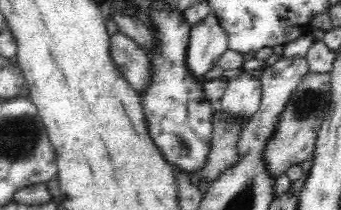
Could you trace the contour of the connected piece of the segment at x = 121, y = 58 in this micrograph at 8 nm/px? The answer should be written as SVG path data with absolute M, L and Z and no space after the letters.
M120 32L110 35L110 53L118 71L140 94L149 79L148 54L132 38Z

